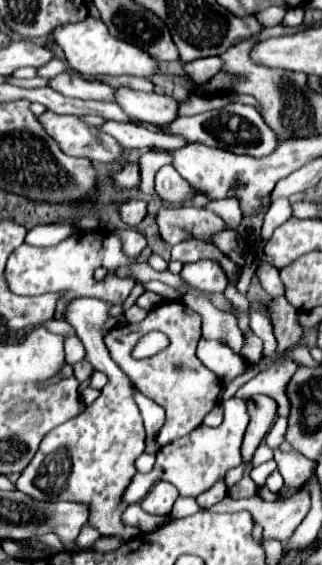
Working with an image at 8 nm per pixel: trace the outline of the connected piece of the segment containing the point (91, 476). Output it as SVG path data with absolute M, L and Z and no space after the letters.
M80 298L74 300L72 304L68 304L68 312L66 312L66 322L72 324L72 328L76 330L78 338L82 340L84 348L86 348L86 360L100 372L104 372L108 376L108 384L102 388L102 396L90 404L84 412L80 412L78 416L74 416L72 420L64 422L62 426L56 426L52 432L48 432L36 452L36 456L32 458L32 462L26 466L26 470L20 474L16 488L20 492L24 492L26 496L40 500L40 502L78 502L88 506L88 524L98 530L102 536L120 536L124 540L130 540L134 536L140 534L138 528L126 526L122 522L122 512L126 510L126 502L122 500L126 488L130 486L132 478L138 474L138 468L134 466L136 458L144 452L144 426L142 426L142 416L138 410L138 404L134 400L134 386L130 384L128 378L124 378L124 372L120 372L120 368L112 362L108 348L102 340L102 330L104 324L110 320L110 310L112 310L112 302L106 300L98 300L98 298Z

